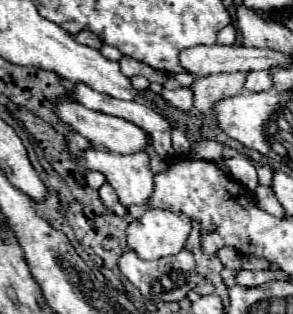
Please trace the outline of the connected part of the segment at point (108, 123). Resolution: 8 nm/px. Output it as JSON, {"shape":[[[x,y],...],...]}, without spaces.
{"shape":[[[60,99],[60,103],[54,107],[54,111],[60,115],[60,119],[64,123],[68,123],[72,129],[80,131],[82,137],[86,137],[94,147],[104,147],[108,151],[116,151],[122,155],[128,153],[138,153],[138,151],[146,151],[152,145],[152,139],[148,133],[144,133],[138,125],[120,119],[120,117],[112,117],[112,115],[104,115],[104,113],[94,113],[90,109],[86,109],[84,105],[70,101],[70,99]]]}

